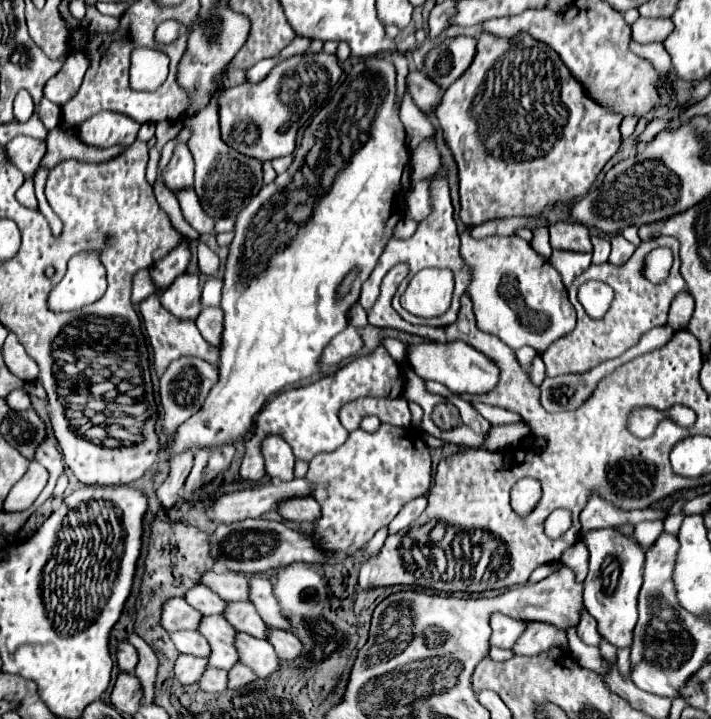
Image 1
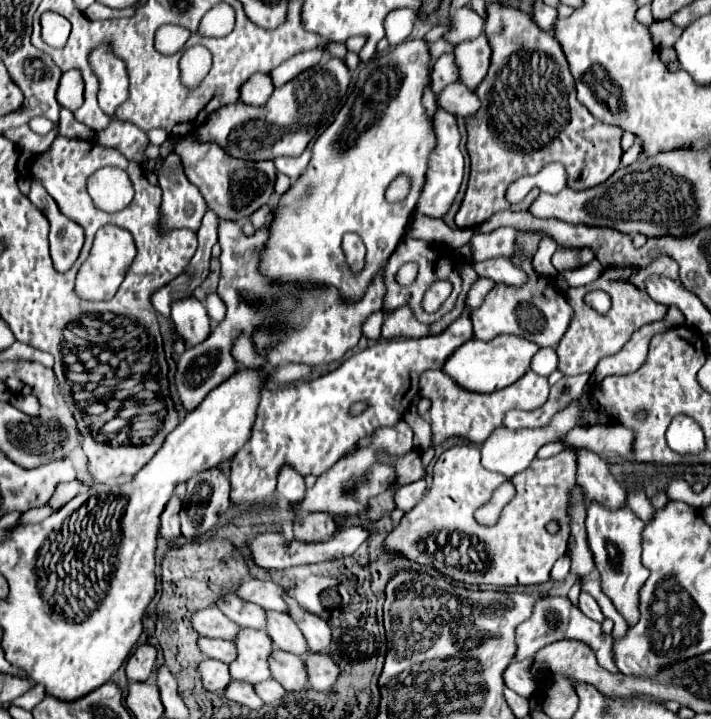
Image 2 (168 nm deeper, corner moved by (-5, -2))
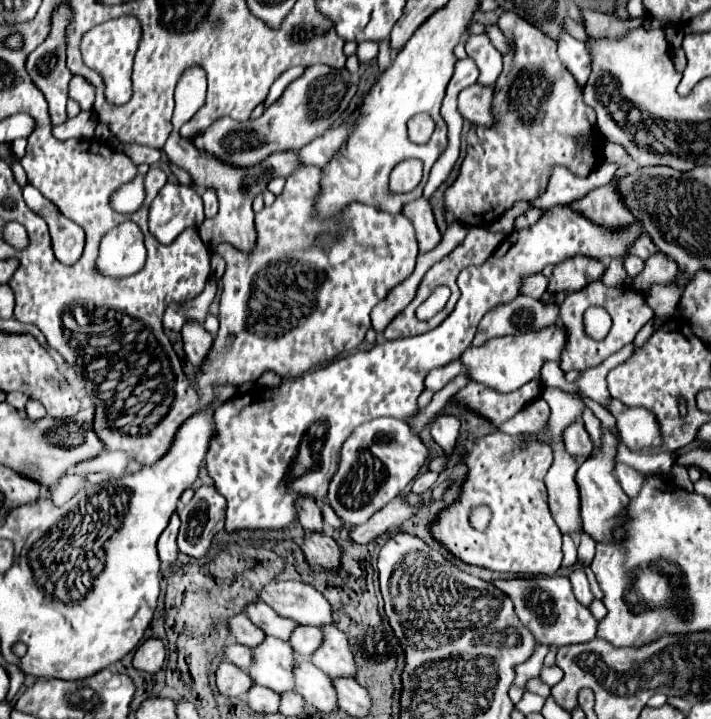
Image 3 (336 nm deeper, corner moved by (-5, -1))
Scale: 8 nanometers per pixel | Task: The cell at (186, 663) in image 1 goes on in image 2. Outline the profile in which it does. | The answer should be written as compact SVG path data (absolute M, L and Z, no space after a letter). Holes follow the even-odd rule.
M202 660L198 672L208 692L222 692L224 686L228 686L228 682L232 680L228 674L228 664L216 660Z

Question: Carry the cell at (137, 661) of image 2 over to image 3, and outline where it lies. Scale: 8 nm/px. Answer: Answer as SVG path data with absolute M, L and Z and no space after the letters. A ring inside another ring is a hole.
M146 639L134 653L134 667L148 673L158 673L164 665L164 657L164 643L160 639Z

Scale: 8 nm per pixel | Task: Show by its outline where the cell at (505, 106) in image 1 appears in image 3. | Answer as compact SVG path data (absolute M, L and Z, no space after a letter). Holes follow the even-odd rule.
M512 11L502 13L498 19L498 25L502 33L508 37L508 41L514 45L512 45L510 57L508 59L504 57L504 71L498 77L496 89L494 89L496 125L490 129L484 129L484 127L470 129L466 157L460 165L458 177L444 191L446 207L456 215L460 223L470 227L472 225L488 227L496 217L508 211L516 201L530 201L542 195L546 191L546 185L554 167L562 165L578 177L588 177L600 161L600 141L598 141L594 109L590 109L582 101L582 91L578 83L574 81L572 73L564 69L564 63L560 61L556 53L558 49L556 41L546 37L540 29L536 29L522 17L516 17L516 13Z

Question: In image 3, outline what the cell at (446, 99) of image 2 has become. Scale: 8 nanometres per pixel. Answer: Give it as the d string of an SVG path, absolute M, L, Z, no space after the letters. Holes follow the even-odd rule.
M472 85L466 87L458 97L458 109L464 119L468 119L474 125L492 127L496 123L492 115L492 87L484 85Z

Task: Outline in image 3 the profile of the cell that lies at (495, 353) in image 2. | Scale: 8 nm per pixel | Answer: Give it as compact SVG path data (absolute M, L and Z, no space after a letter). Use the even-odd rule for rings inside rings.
M554 323L540 331L532 331L526 335L516 335L516 337L498 337L488 341L482 347L470 347L462 355L462 363L466 365L472 381L484 383L486 387L492 387L500 393L508 393L508 391L520 389L528 381L540 379L542 365L546 361L560 361L566 343L568 343L566 329Z

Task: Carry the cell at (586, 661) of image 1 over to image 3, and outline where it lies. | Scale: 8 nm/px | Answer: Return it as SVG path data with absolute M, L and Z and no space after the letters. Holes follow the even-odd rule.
M580 531L578 541L580 541L580 545L578 545L578 557L582 559L582 565L586 567L586 565L590 565L592 557L594 557L594 545L596 545L596 541L592 541L592 537L586 531Z

